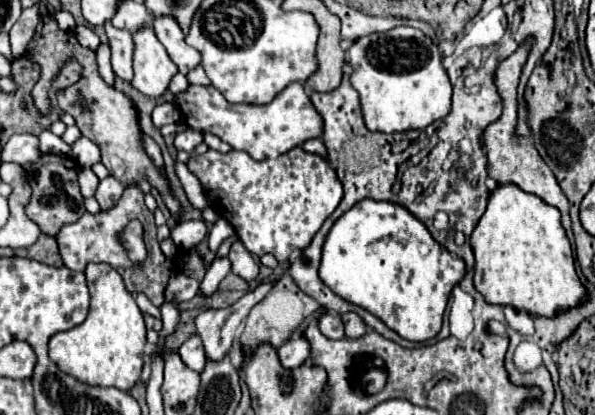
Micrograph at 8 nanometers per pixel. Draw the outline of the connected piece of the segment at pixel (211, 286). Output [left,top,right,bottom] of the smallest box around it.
[200,257,230,295]

